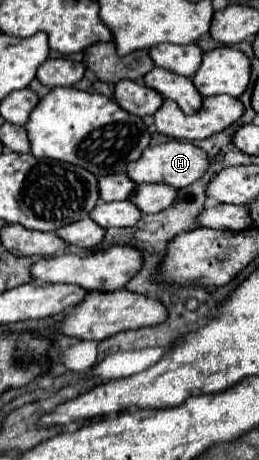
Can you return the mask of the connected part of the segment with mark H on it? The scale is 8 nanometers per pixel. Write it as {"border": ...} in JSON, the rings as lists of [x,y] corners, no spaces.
{"border":[[[169,140],[157,146],[149,146],[145,154],[137,162],[131,162],[127,166],[127,174],[133,182],[165,182],[175,188],[185,188],[193,182],[197,182],[209,168],[209,156],[205,150],[195,146],[193,142],[183,142],[183,140]]]}

